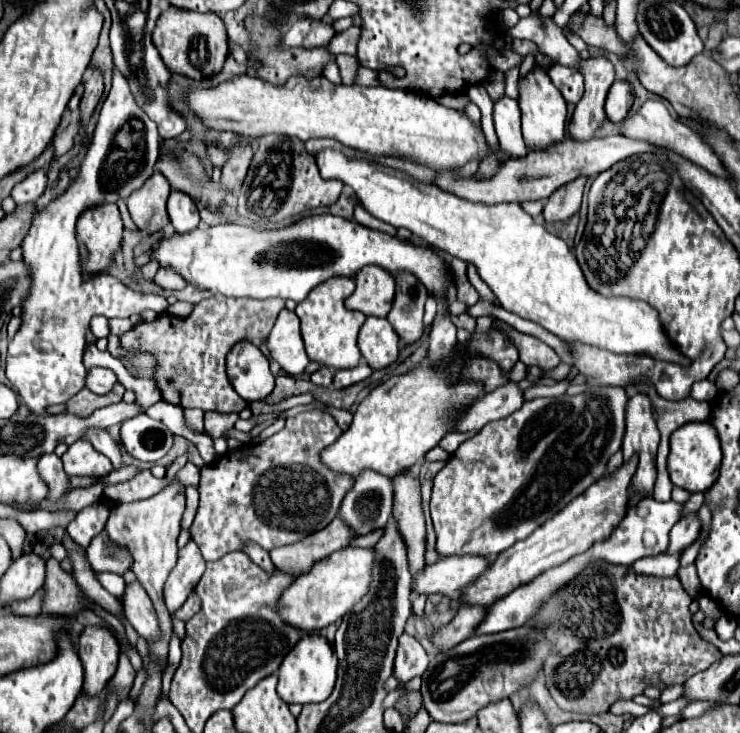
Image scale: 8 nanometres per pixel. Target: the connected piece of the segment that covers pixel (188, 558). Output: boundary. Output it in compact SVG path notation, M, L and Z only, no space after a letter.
M190 539L188 545L178 551L178 563L164 585L164 599L170 613L174 613L184 605L186 597L194 591L194 587L202 579L204 569L206 569L206 561L198 545Z

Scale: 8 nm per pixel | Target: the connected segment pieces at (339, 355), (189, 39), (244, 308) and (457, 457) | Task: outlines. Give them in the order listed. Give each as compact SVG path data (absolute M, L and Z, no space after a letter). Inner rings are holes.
M332 277L330 281L324 281L318 285L318 289L312 289L306 297L306 301L298 303L296 315L302 321L302 339L306 345L306 353L312 361L318 361L330 369L352 369L360 363L362 355L356 345L358 331L366 319L364 313L348 311L344 307L344 299L354 291L354 279L350 277Z
M172 5L158 17L152 43L156 45L162 61L170 71L196 81L216 75L222 69L228 55L228 33L220 15L190 13L188 9L174 9Z
M212 295L194 305L194 311L184 319L162 313L154 321L140 321L120 337L120 349L128 355L150 353L156 359L156 369L150 379L156 383L162 399L170 401L172 405L178 405L182 409L198 407L202 411L240 413L248 403L238 397L228 381L224 367L226 353L238 341L242 341L242 337L260 345L268 337L282 309L282 299L260 301Z
M590 387L590 391L574 397L532 399L510 417L484 425L472 439L464 441L434 477L430 513L438 555L496 557L516 541L526 539L538 525L564 509L568 501L582 495L594 481L606 475L608 459L622 447L626 403L628 395L622 387Z

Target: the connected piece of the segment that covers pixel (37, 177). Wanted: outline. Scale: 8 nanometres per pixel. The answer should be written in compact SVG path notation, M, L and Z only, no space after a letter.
M40 169L36 173L32 173L30 177L26 177L22 183L18 183L12 189L12 199L18 205L28 205L28 203L36 203L40 199L40 195L46 189L46 173Z

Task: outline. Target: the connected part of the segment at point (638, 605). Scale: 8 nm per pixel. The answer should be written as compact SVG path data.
M602 563L602 565L594 565L594 569L586 569L586 573L582 573L580 577L576 577L570 585L566 585L564 589L560 589L532 619L534 625L542 625L542 629L546 629L548 637L554 641L554 655L550 655L546 659L546 665L544 665L544 675L546 675L546 685L548 685L548 691L550 695L554 697L554 701L564 709L564 711L572 711L572 713L606 713L610 709L610 705L618 699L632 699L634 695L642 695L646 687L654 685L658 687L660 691L672 687L672 685L684 685L686 679L690 679L692 675L700 673L700 671L706 671L712 663L720 661L722 659L722 653L718 651L716 645L704 641L698 631L694 629L694 623L692 623L692 615L688 611L688 605L692 603L692 597L682 589L678 577L670 577L670 579L664 579L664 577L650 577L650 575L638 575L634 573L632 569L628 567L622 567L622 565L608 565L608 563Z

